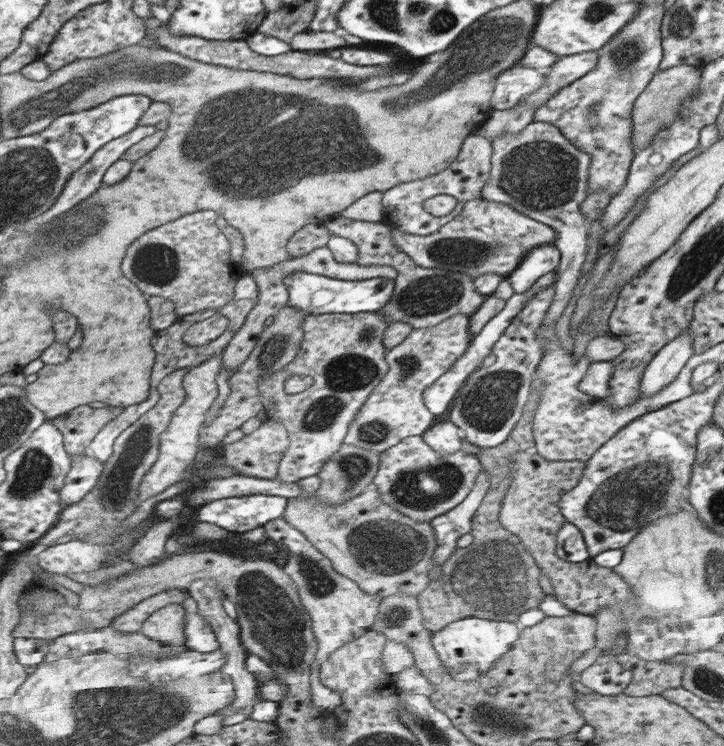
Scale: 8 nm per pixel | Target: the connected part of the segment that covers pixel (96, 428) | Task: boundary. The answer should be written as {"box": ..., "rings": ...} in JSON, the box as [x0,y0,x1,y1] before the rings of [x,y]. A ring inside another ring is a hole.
{"box":[45,406,127,458],"rings":[[[81,406],[75,408],[67,414],[49,418],[45,424],[53,424],[59,432],[63,432],[65,442],[67,442],[67,452],[73,458],[81,458],[89,454],[89,448],[93,440],[103,432],[103,428],[117,420],[127,408],[113,406],[113,408],[91,408],[91,406]]]}

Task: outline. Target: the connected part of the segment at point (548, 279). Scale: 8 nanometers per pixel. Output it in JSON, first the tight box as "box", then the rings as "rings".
{"box":[423,272,555,416],"rings":[[[549,272],[549,274],[541,276],[527,292],[523,292],[523,294],[513,294],[513,296],[505,302],[505,308],[503,308],[499,314],[495,314],[495,318],[491,318],[491,322],[487,322],[487,326],[483,326],[483,332],[481,332],[481,334],[475,334],[475,340],[471,342],[471,348],[467,350],[467,354],[465,354],[463,358],[459,358],[459,360],[453,364],[453,368],[447,370],[447,374],[443,374],[443,376],[425,392],[423,404],[425,404],[425,408],[427,408],[433,416],[441,416],[441,414],[445,414],[447,410],[451,410],[453,400],[459,396],[459,390],[463,388],[463,384],[467,382],[467,378],[481,368],[481,362],[485,360],[485,356],[491,354],[493,344],[499,340],[499,336],[503,334],[503,330],[511,324],[511,320],[515,318],[515,314],[521,312],[523,304],[525,304],[533,294],[537,294],[539,290],[543,290],[543,288],[547,288],[547,286],[553,286],[553,282],[555,282],[555,272]]]}

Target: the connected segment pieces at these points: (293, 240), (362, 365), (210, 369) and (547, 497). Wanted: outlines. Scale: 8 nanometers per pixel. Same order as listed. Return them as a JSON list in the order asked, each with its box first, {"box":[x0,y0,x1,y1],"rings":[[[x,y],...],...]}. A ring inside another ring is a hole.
[{"box":[285,224,331,260],"rings":[[[307,224],[307,226],[299,228],[297,232],[293,232],[293,236],[285,244],[285,250],[291,256],[291,260],[301,258],[315,248],[327,246],[329,238],[331,238],[331,234],[323,224]]]},{"box":[263,312,389,482],"rings":[[[357,312],[357,314],[321,314],[321,316],[305,316],[301,322],[303,342],[299,346],[299,352],[295,354],[293,362],[287,364],[281,372],[265,376],[263,378],[263,404],[267,410],[267,418],[279,418],[283,426],[287,428],[289,436],[289,448],[283,452],[283,458],[279,462],[279,474],[277,478],[283,482],[299,482],[303,478],[317,476],[323,466],[339,452],[343,446],[343,440],[347,436],[349,424],[353,422],[355,414],[367,400],[367,396],[373,392],[373,388],[383,380],[389,366],[385,360],[385,346],[383,346],[383,334],[387,332],[387,324],[379,314],[371,312]],[[291,376],[309,376],[313,382],[309,388],[297,394],[285,394],[283,382]]]},{"box":[137,354,223,508],"rings":[[[215,354],[215,356],[209,356],[205,362],[201,362],[199,366],[191,368],[185,378],[183,378],[183,388],[187,392],[187,402],[183,402],[183,406],[179,406],[179,412],[177,416],[173,418],[171,426],[167,428],[167,432],[161,436],[161,456],[157,460],[157,464],[147,472],[147,476],[143,478],[143,484],[139,488],[139,498],[137,498],[137,508],[153,498],[153,496],[159,496],[163,494],[165,490],[169,490],[171,486],[179,484],[179,480],[183,478],[183,474],[187,472],[187,468],[191,466],[191,462],[195,460],[197,452],[199,452],[199,430],[205,422],[205,414],[211,410],[213,402],[217,400],[219,396],[219,390],[215,386],[215,378],[217,378],[217,372],[219,368],[223,368],[223,356],[221,354]]]},{"box":[499,452,631,614],"rings":[[[515,452],[509,464],[511,484],[507,486],[507,496],[503,498],[503,510],[499,510],[501,526],[527,548],[531,558],[539,564],[545,578],[553,586],[553,598],[579,614],[595,614],[601,606],[621,604],[631,596],[631,586],[615,574],[611,568],[601,568],[595,562],[565,562],[557,556],[559,530],[567,522],[561,512],[561,500],[569,494],[583,478],[587,468],[585,460],[571,462],[551,462],[531,452]]]}]

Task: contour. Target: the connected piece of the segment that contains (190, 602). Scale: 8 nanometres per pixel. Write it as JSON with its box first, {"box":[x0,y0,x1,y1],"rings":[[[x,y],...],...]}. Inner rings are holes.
{"box":[181,598,219,654],"rings":[[[189,598],[181,604],[185,608],[185,620],[183,620],[183,646],[187,650],[199,652],[199,654],[209,654],[215,652],[219,648],[217,636],[213,634],[213,630],[209,628],[207,620],[203,616],[199,616],[197,612],[197,602],[193,598]]]}

